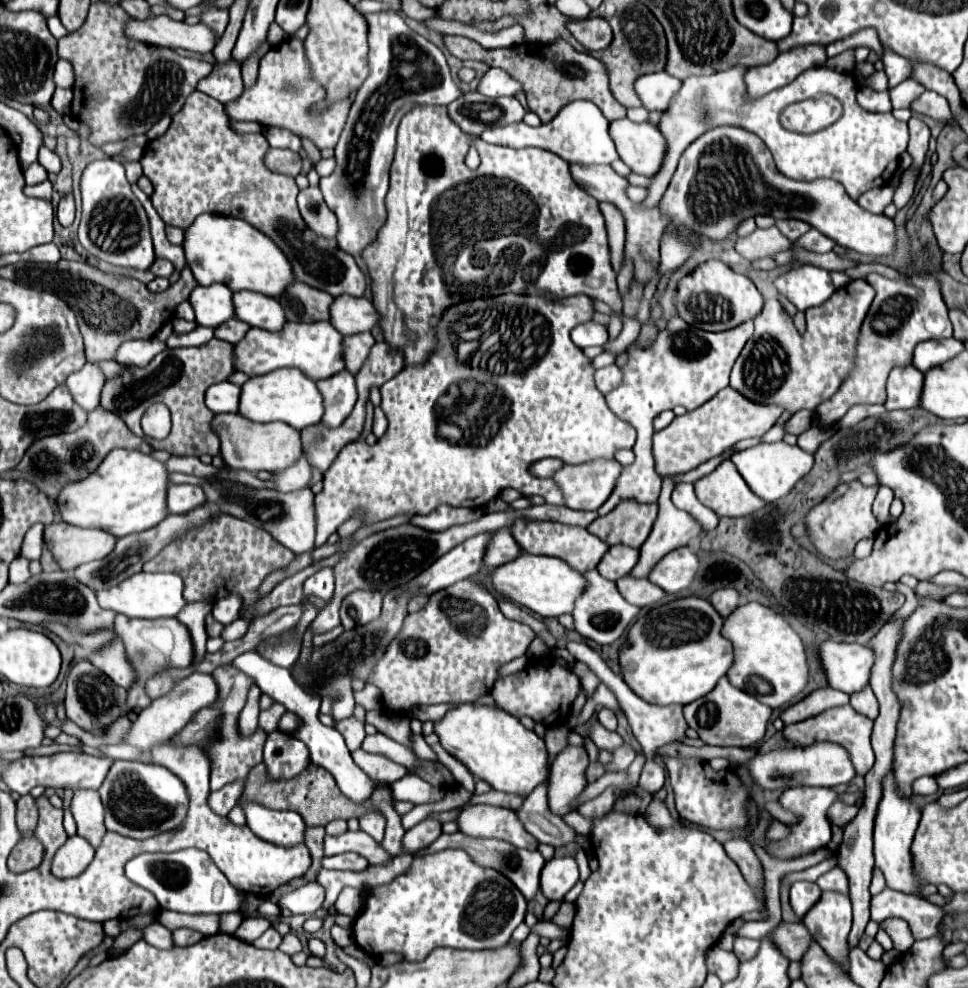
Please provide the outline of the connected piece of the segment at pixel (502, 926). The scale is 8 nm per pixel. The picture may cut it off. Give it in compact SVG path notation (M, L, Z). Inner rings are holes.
M444 849L428 857L414 857L412 867L398 875L392 883L368 891L366 907L354 921L354 941L370 955L400 953L404 961L422 961L436 947L452 949L496 949L510 941L512 931L524 921L524 895L494 869L484 869L460 851Z

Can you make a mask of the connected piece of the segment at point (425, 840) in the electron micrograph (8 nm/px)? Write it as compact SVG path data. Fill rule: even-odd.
M424 819L424 821L420 821L416 827L408 829L406 835L402 837L402 849L404 849L404 853L414 855L416 851L428 847L428 845L442 833L440 827L442 827L442 825L440 825L438 821L434 821L434 819Z

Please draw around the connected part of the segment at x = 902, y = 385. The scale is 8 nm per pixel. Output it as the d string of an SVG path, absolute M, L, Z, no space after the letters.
M914 365L894 367L888 377L888 383L886 383L884 407L888 411L918 407L922 383L924 383L924 375Z

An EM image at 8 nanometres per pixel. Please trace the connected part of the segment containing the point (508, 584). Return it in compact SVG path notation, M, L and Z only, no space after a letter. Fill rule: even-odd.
M520 553L514 561L508 561L490 571L490 577L494 589L502 597L534 611L540 617L560 617L562 613L572 613L574 601L580 595L580 589L584 589L584 577L580 571L570 569L564 561L556 557L544 555Z

